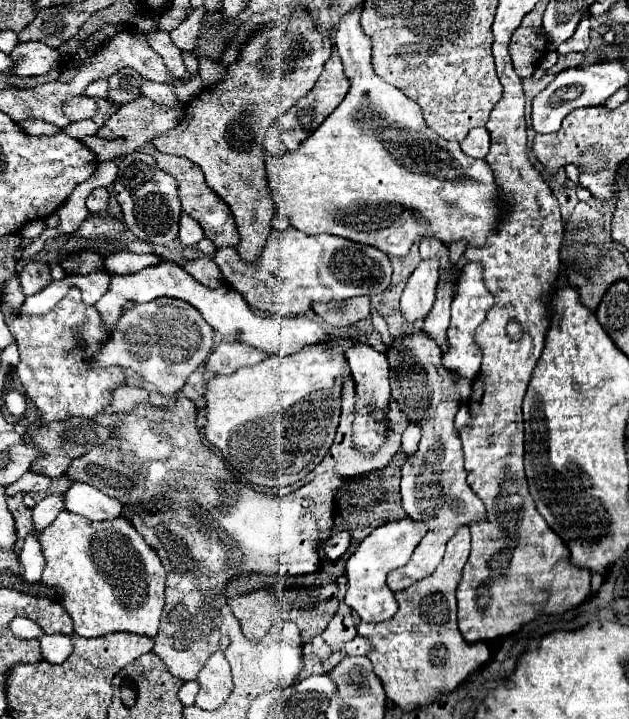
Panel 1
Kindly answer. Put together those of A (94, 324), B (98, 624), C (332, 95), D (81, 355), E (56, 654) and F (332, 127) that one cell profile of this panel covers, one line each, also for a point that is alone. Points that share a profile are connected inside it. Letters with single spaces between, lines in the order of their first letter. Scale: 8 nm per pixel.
A D
B
C
E
F

